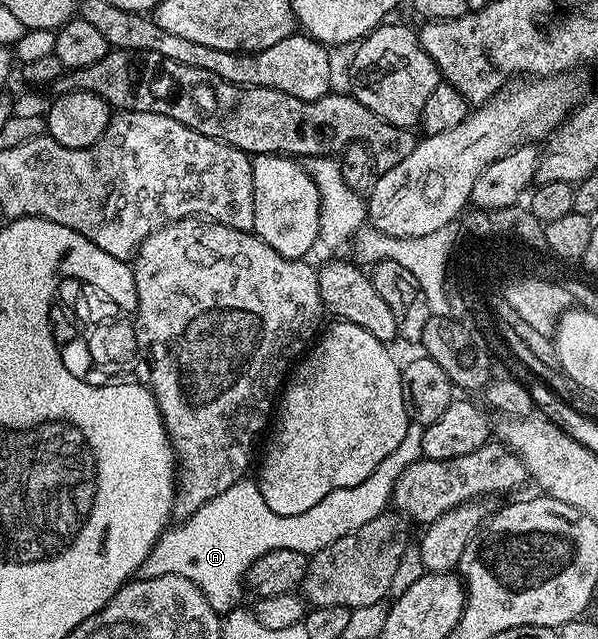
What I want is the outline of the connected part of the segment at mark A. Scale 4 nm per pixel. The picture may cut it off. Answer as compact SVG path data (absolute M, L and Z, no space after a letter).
M408 423L401 446L397 446L397 450L393 450L393 454L389 454L389 458L385 458L385 462L381 462L381 466L377 466L377 470L373 470L365 482L325 494L325 498L321 498L317 506L305 510L305 514L273 514L273 510L265 506L265 498L261 498L258 483L251 478L241 479L229 486L225 494L205 502L205 506L179 522L176 528L168 527L153 550L149 550L138 575L157 578L165 574L177 574L181 578L189 578L193 586L205 594L215 612L231 612L244 603L245 577L257 558L273 550L317 553L337 542L337 538L345 538L345 534L361 530L365 522L373 522L373 518L388 511L397 478L401 478L404 470L421 458L420 435L420 425Z

